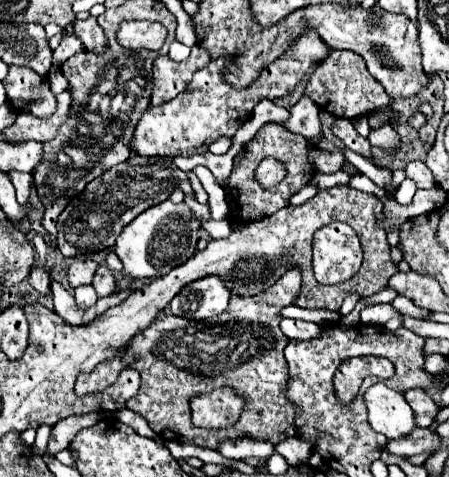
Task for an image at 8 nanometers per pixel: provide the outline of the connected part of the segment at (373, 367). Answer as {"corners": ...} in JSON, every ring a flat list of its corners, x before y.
{"corners":[[377,356,349,357,345,359,335,377,335,397,341,405,351,403,357,397,361,381,369,376,383,379,391,378,395,374,394,365,386,358]]}

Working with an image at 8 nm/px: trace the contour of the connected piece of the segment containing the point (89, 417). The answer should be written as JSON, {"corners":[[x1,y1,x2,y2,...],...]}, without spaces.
{"corners":[[87,413,87,415,79,415,79,417,71,417,71,419,63,419,59,423,53,425,51,429,51,439,47,445,47,453,55,455,63,449,69,447,71,439,75,437,75,431,83,429,83,427,91,427,101,419,101,413]]}

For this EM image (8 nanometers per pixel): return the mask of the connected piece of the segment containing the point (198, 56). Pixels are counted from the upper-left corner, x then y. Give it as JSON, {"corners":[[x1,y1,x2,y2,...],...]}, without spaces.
{"corners":[[195,45,191,49,191,55,181,63,171,61,167,55,157,57,153,63,155,87,151,95,151,105,163,105,175,99,191,83,193,73,207,67,209,63,211,63,211,55,199,45]]}

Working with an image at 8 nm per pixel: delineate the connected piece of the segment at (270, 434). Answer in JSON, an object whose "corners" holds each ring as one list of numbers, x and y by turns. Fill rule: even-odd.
{"corners":[[291,265,269,289,251,297,233,295,227,311,215,319,193,321,167,313,163,319,153,321,151,327,131,339,127,355,107,359,91,373,79,373,75,395,85,397,101,393,113,385,122,369,135,367,141,375,141,389,133,399,129,399,127,407,147,419,149,427,169,441,219,449,223,441,235,437,251,437,275,445,287,437,299,437,299,429,295,425,297,407,287,397,289,371,283,349,287,347,289,337,279,329,283,319,281,309,293,305,299,293,301,267],[113,361,115,365,111,365],[215,387,233,387,243,395,251,395,251,407,243,411,243,419,239,419,235,427,203,431,191,423,189,397]]}

